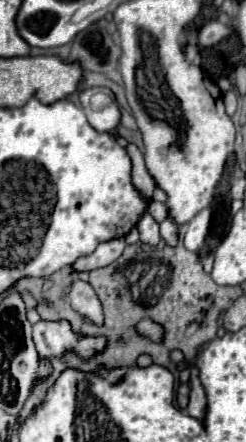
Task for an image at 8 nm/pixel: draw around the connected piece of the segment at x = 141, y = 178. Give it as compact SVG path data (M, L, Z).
M127 145L127 155L131 157L131 163L133 163L133 169L131 169L131 181L133 181L133 187L141 193L143 199L151 201L151 199L153 199L155 183L153 183L153 179L149 177L149 173L145 171L145 163L143 163L143 155L141 155L141 151L139 151L135 145Z

